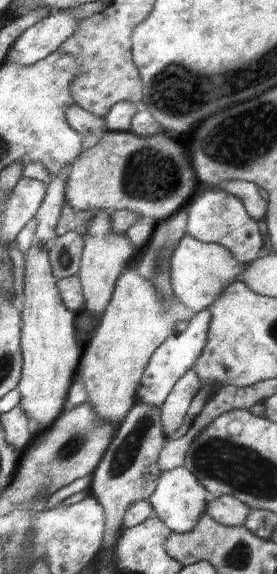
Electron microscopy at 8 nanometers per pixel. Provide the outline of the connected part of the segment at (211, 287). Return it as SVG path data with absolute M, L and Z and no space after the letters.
M186 234L180 239L170 259L170 283L181 305L197 314L210 307L216 299L220 299L220 295L224 295L224 291L232 283L238 282L243 277L244 270L245 265L223 245L201 242Z

